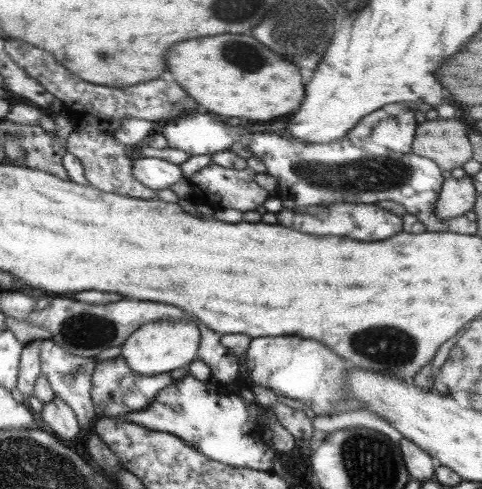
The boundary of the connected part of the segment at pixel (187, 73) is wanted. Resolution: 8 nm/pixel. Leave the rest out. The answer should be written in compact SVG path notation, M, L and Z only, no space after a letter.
M222 33L216 37L202 37L192 41L182 41L166 53L168 71L176 77L176 83L206 111L220 117L242 117L248 121L270 121L280 115L290 115L299 107L300 99L304 97L304 85L298 69L274 55L268 47L260 45L250 35L230 35Z

